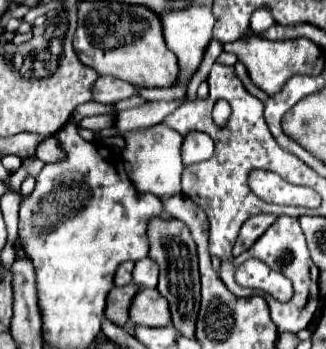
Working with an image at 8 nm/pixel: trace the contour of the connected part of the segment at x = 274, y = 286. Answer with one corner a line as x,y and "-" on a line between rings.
255,258
238,266
234,270
234,278
236,278
236,282
240,282
240,286
258,288
258,290
274,296
278,302
288,302
294,294
292,282
284,274
268,268
264,262

